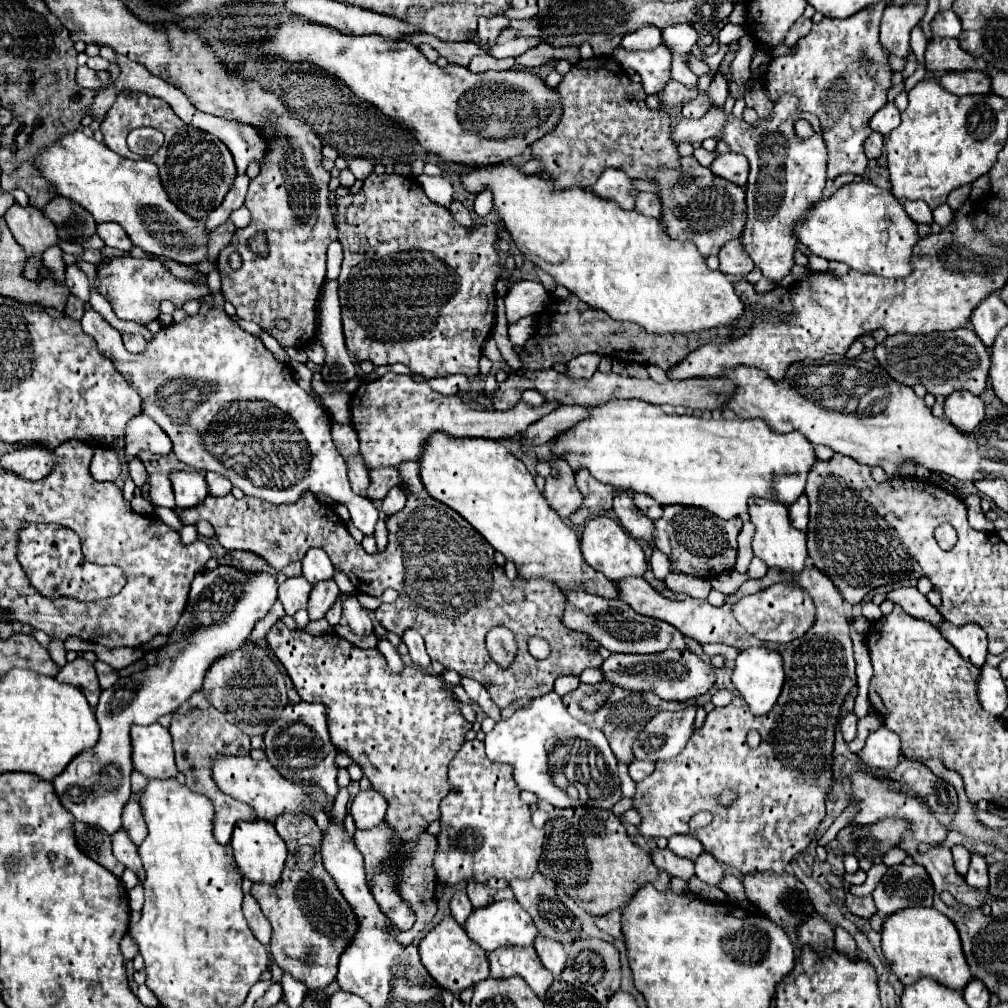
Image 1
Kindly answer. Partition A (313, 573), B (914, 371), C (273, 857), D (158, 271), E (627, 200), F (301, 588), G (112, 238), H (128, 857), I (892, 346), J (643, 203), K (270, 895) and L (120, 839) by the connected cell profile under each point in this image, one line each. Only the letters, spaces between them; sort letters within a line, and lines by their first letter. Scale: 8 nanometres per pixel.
A
B I
C
D
E
F
G
H L
J
K

